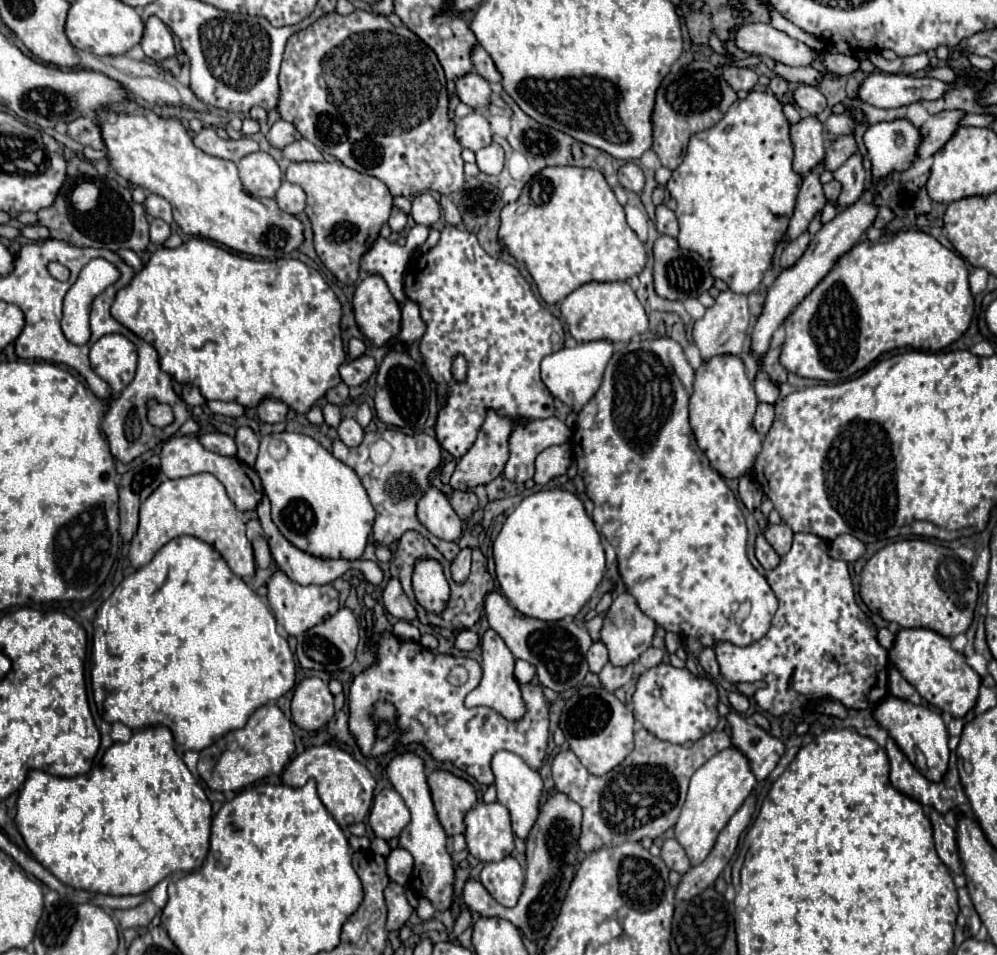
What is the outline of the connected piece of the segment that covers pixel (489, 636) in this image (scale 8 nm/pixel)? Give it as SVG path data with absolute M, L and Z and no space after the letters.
M488 628L484 632L484 636L480 640L480 646L482 646L482 670L484 670L484 676L482 676L480 686L466 696L466 706L468 708L488 706L488 708L494 708L496 712L500 712L508 720L520 720L524 716L526 708L524 708L524 702L522 702L522 696L520 696L518 682L514 678L514 656L512 656L512 652L508 650L504 640L492 628Z

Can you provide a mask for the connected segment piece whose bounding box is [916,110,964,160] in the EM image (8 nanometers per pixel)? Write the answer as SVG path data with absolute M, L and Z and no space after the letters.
M946 110L946 112L930 116L920 126L922 140L916 150L916 156L920 160L924 160L924 158L932 156L934 152L938 152L948 142L948 138L954 134L954 130L958 128L958 122L962 116L964 116L964 112L960 112L960 110Z

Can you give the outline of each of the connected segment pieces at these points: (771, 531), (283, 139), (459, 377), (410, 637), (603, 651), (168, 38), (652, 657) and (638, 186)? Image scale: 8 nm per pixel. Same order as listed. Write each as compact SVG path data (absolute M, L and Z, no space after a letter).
M768 524L764 530L764 538L770 542L770 546L776 550L776 554L784 556L792 546L792 528L788 524Z
M278 120L276 124L272 124L270 132L266 134L266 140L268 140L274 148L280 148L280 150L282 150L286 144L290 144L290 142L296 140L294 134L296 134L296 128L294 128L290 122Z
M456 356L452 362L452 378L456 378L456 382L464 382L468 372L468 362L464 356Z
M404 620L396 622L394 628L392 628L392 632L394 632L394 636L400 638L400 640L406 640L406 642L420 642L420 632L418 632L418 628L412 626L412 624L408 624L408 622L404 622Z
M598 640L590 646L588 650L588 664L590 664L590 672L600 672L604 668L604 664L608 662L608 648Z
M156 16L144 20L144 34L140 40L144 54L156 62L174 56L174 40L170 28Z
M654 646L644 650L644 654L640 654L640 658L638 658L640 666L644 666L644 668L652 668L652 666L660 664L662 660L664 660L664 652L660 648L654 648Z
M628 162L628 164L624 164L620 170L618 170L618 180L620 180L620 184L626 188L626 190L632 190L632 192L642 192L642 188L644 188L644 174L642 174L642 170L640 170L640 166L638 164L632 164L632 162Z

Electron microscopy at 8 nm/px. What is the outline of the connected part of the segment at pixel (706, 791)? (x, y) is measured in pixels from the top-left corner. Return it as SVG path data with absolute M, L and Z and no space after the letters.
M732 746L712 756L706 764L702 764L694 772L694 776L690 778L686 802L674 826L674 836L684 848L684 852L688 854L692 866L698 866L700 862L704 862L704 858L710 854L712 846L716 844L720 830L724 830L724 826L728 824L728 818L732 818L732 814L740 810L740 806L752 794L754 786L756 786L756 778L750 772L748 760Z

